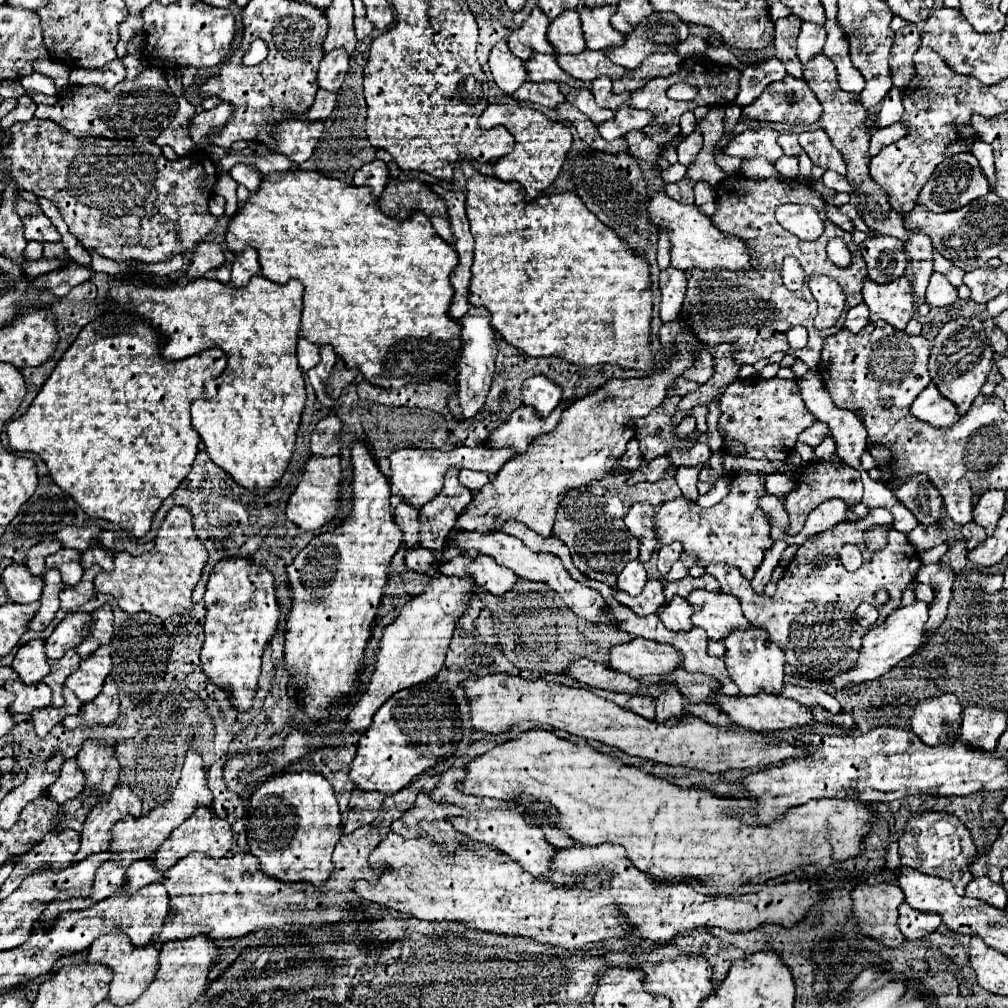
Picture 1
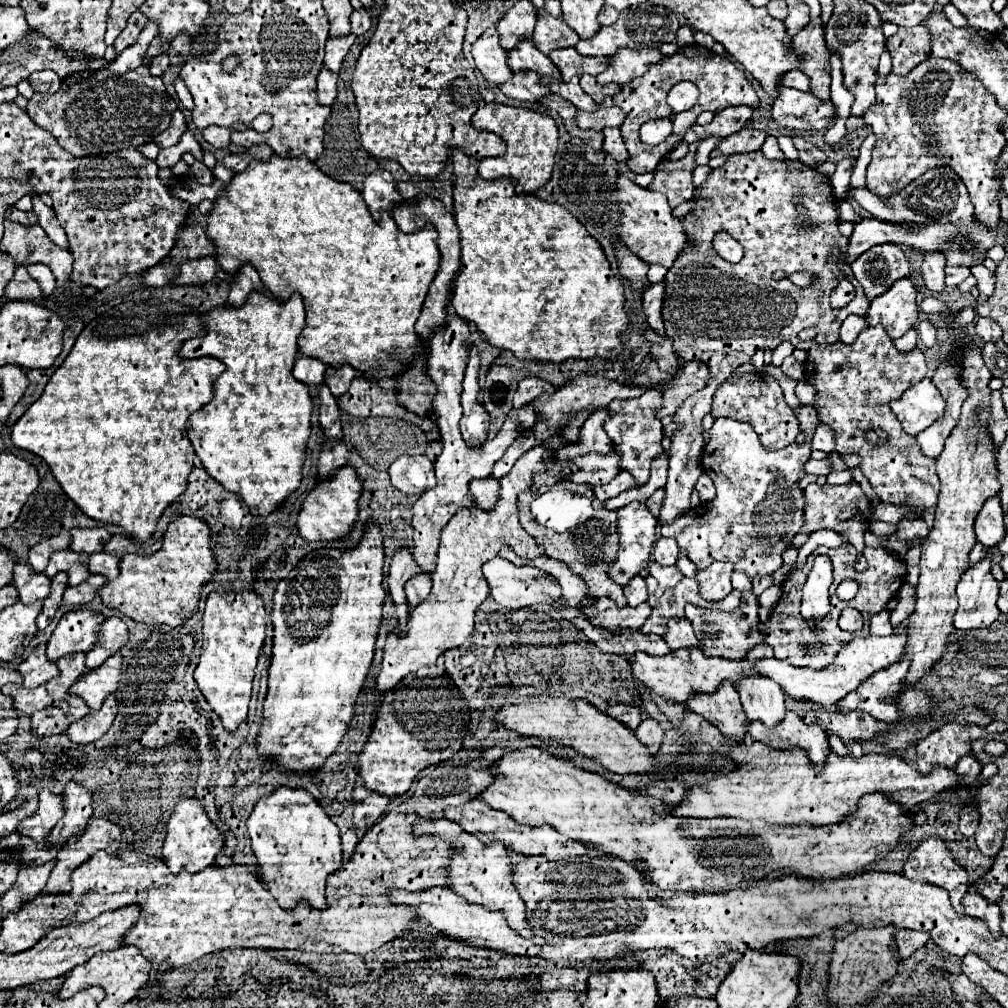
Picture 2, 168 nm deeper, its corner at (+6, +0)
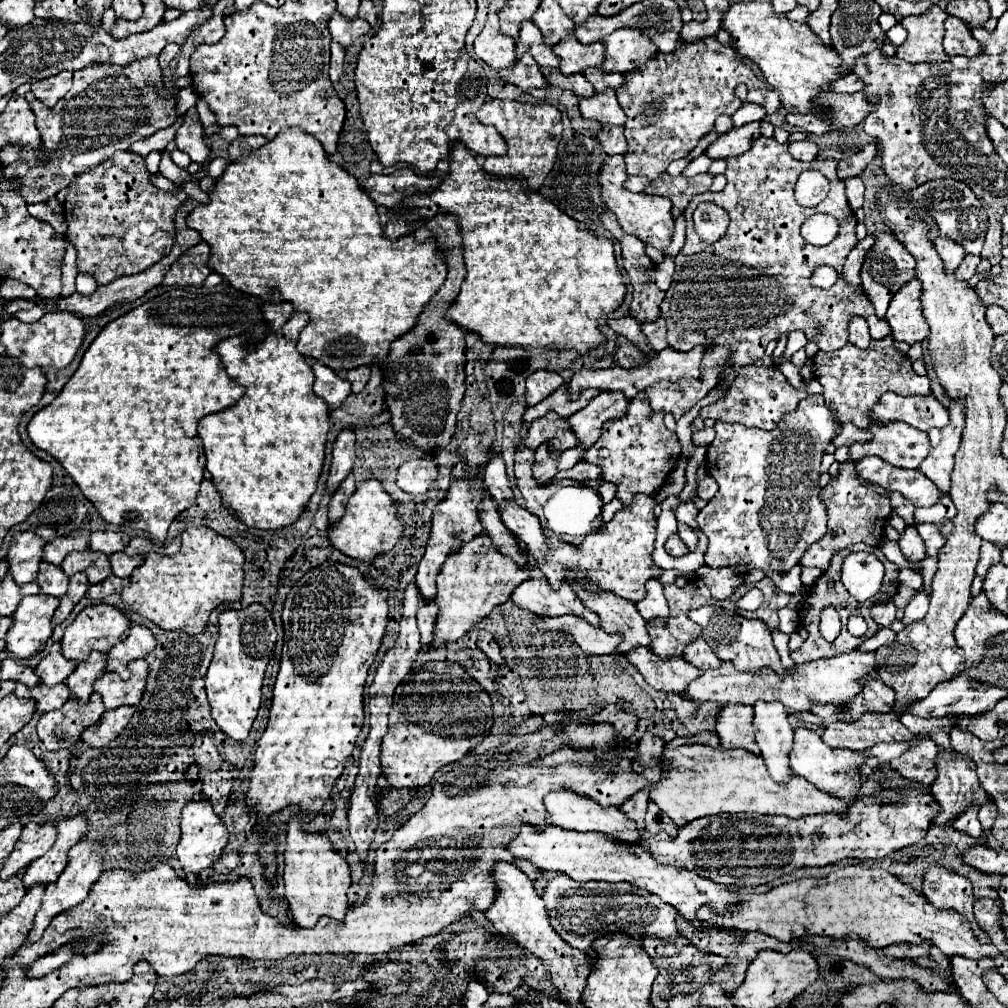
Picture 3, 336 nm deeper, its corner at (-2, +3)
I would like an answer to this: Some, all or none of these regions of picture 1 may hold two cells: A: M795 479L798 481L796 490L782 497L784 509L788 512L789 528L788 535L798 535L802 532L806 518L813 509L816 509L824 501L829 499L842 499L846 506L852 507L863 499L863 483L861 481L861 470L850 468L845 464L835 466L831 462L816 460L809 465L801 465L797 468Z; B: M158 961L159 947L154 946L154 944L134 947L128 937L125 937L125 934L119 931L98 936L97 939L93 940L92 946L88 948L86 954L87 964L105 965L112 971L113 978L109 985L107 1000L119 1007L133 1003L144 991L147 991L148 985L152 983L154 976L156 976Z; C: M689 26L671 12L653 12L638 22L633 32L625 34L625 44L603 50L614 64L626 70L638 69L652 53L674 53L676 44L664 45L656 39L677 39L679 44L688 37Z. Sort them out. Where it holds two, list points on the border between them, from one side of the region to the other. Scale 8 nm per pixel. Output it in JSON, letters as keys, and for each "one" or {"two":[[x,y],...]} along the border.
{"A":"one","B":"one","C":"one"}

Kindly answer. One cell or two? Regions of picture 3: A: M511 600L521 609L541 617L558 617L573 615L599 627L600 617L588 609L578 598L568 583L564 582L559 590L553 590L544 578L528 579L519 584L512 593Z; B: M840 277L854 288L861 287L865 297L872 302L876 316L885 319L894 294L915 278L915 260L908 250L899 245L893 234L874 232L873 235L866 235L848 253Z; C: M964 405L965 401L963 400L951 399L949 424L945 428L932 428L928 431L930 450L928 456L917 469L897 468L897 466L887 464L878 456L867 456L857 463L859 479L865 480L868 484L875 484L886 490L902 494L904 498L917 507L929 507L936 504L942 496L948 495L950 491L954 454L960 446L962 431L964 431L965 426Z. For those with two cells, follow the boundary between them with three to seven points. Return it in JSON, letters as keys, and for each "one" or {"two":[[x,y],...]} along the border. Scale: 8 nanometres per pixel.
{"A":"one","B":{"two":[[873,235],[874,241],[865,252],[860,266],[861,286]]},"C":{"two":[[917,468],[939,491],[947,494]]}}

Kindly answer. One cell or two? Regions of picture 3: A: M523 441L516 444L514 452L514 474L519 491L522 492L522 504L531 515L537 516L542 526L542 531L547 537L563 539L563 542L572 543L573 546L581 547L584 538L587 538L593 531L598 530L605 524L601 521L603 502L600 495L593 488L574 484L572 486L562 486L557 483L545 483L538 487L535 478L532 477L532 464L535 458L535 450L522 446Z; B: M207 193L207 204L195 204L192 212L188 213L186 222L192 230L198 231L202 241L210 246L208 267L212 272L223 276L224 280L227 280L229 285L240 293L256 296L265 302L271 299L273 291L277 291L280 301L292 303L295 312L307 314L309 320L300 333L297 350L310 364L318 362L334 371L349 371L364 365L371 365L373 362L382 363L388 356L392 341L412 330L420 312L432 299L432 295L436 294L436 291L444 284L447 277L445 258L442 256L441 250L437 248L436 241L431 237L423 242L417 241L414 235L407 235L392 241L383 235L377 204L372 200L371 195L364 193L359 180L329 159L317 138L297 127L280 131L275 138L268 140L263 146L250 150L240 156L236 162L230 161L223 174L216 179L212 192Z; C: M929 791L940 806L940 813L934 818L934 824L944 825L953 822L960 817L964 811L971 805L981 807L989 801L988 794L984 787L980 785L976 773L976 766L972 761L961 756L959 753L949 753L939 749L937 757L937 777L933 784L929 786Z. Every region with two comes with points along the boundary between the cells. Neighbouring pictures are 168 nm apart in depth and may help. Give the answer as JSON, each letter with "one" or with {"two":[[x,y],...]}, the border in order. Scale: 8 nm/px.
{"A":"one","B":"one","C":"one"}

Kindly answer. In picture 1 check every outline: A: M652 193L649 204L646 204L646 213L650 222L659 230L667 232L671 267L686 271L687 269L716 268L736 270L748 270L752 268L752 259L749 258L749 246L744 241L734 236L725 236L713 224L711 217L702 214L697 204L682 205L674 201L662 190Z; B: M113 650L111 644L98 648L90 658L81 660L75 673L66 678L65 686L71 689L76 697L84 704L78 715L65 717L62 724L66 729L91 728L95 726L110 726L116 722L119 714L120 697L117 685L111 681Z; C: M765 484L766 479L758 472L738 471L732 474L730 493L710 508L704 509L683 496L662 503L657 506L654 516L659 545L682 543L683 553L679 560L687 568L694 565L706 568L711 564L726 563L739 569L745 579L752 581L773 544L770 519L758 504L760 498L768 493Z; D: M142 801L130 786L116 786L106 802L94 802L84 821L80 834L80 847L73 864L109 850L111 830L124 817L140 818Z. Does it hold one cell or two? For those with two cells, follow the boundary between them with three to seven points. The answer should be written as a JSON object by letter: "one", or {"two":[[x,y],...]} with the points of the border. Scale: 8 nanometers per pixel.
{"A":"one","B":{"two":[[108,677],[103,683],[101,691],[92,700],[84,704]]},"C":"one","D":"one"}

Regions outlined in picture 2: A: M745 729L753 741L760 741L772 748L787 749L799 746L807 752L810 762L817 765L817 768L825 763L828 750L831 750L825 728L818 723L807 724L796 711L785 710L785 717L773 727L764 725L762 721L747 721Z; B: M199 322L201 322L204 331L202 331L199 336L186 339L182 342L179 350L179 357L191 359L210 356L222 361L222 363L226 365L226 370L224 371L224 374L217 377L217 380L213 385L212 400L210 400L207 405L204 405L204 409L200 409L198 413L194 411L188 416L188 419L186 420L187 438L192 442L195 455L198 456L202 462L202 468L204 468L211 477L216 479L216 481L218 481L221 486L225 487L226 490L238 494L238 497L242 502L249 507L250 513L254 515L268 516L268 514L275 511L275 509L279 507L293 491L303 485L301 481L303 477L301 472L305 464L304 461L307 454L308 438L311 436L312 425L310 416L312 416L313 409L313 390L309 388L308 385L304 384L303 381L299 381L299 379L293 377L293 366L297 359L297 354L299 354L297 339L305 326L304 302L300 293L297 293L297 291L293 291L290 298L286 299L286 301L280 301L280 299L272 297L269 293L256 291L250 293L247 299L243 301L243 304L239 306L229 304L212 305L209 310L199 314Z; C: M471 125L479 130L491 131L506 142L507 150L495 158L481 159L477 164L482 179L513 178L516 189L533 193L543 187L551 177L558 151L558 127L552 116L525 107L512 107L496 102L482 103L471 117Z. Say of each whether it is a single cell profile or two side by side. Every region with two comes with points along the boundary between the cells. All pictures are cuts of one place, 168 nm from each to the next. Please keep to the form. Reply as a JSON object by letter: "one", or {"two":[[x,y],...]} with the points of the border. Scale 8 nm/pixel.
{"A":"one","B":"one","C":"one"}

